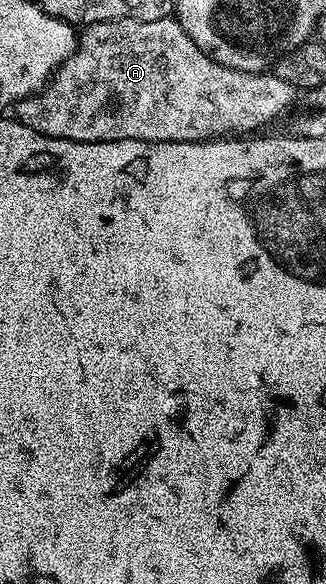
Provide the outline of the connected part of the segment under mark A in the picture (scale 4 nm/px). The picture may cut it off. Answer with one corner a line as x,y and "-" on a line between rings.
171,16
153,21
135,21
129,17
124,21
100,21
97,25
87,26
83,30
82,40
72,56
66,58
60,68
52,75
51,81
44,86
43,90
25,101
19,102
18,119
26,127
30,127
35,133
41,133
47,137
57,137
67,141
211,141
223,138
225,135
244,135
247,129
268,121
271,117
279,115
283,109
292,105
292,100
298,97
298,90
282,78
277,77
275,72
265,71
263,73
247,73
238,71
234,67
220,65
209,53
204,53
198,43
194,41
181,27
179,21

